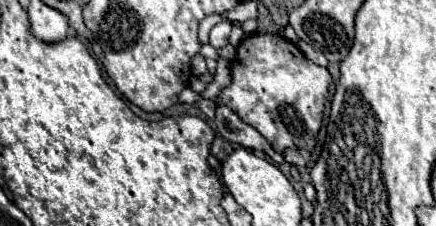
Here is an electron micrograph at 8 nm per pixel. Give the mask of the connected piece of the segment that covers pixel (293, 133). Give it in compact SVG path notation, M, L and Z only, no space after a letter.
M278 34L246 36L232 60L230 84L222 88L216 106L228 106L242 122L256 128L268 144L284 154L288 148L312 150L322 126L328 86L332 76L326 68L308 60L300 48Z

